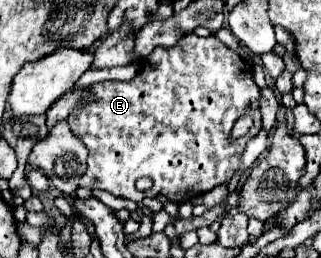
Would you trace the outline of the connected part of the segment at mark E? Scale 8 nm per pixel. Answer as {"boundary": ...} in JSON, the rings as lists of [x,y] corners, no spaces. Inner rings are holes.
{"boundary":[[[186,34],[170,50],[154,50],[154,54],[140,60],[140,70],[132,80],[106,80],[92,84],[92,96],[94,100],[84,102],[80,110],[68,116],[72,132],[90,152],[88,170],[80,178],[80,186],[90,190],[106,190],[134,202],[162,194],[164,198],[182,204],[212,190],[214,186],[228,184],[228,172],[234,168],[234,154],[242,156],[246,142],[260,132],[260,88],[252,80],[252,70],[238,56],[238,52],[230,50],[214,36],[200,38],[196,34]],[[242,114],[250,114],[254,118],[254,126],[236,144],[228,144],[230,130]],[[142,176],[154,180],[150,192],[136,190],[134,184]]]}

